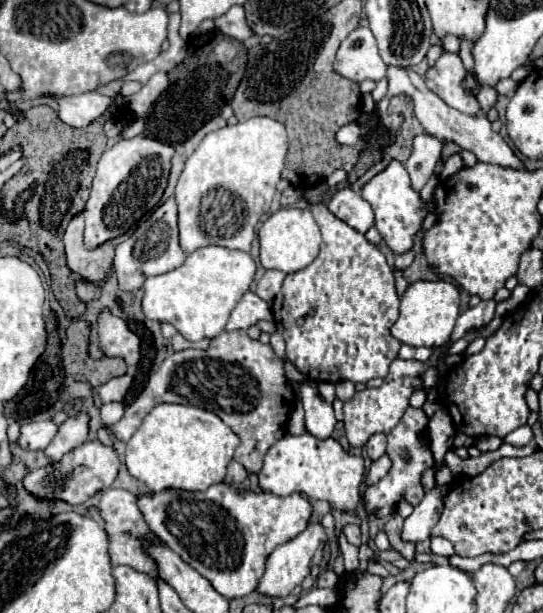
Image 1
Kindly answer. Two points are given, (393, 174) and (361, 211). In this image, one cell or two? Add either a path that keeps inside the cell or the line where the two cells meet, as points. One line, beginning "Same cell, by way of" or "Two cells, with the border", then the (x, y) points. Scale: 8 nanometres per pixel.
Two cells, with the border (360, 194), (373, 207), (374, 227)

